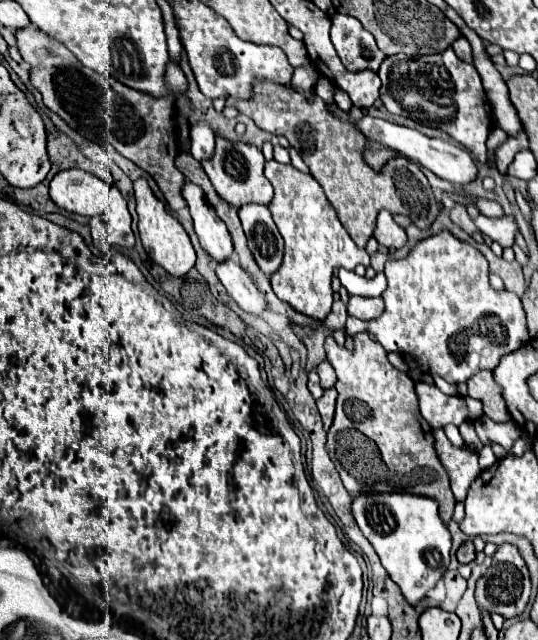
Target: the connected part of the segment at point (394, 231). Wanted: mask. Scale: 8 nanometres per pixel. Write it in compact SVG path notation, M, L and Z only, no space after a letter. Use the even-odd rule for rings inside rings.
M380 211L380 213L378 213L374 237L378 239L380 245L384 245L384 247L394 247L394 249L404 247L404 243L406 243L406 233L404 233L404 229L394 223L392 213L388 213L388 211Z

